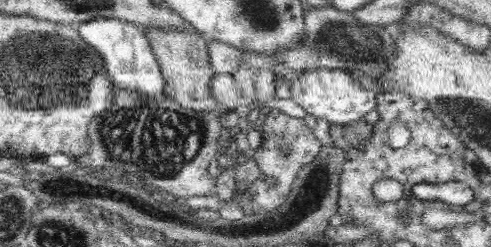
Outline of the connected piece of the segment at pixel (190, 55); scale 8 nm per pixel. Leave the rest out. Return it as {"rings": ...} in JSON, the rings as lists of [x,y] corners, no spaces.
{"rings":[[[151,32],[147,37],[161,64],[162,74],[166,77],[166,93],[170,99],[185,109],[205,112],[209,116],[221,117],[223,113],[227,113],[228,110],[214,98],[212,93],[211,84],[217,73],[212,66],[208,44],[203,38],[165,32]]]}

